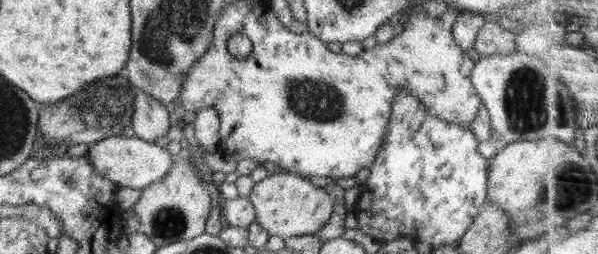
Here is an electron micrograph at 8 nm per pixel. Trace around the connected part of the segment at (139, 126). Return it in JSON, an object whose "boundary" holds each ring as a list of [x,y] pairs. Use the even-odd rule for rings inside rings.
{"boundary":[[[138,90],[131,120],[136,137],[154,143],[156,138],[167,136],[172,123],[173,117],[168,114],[164,105]]]}

